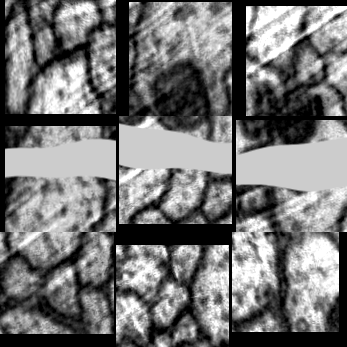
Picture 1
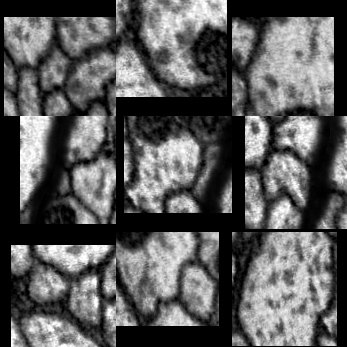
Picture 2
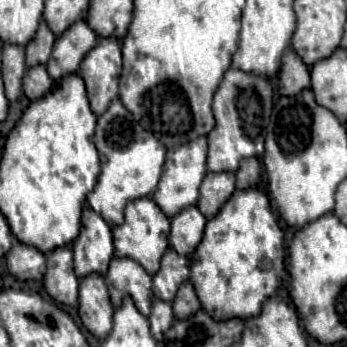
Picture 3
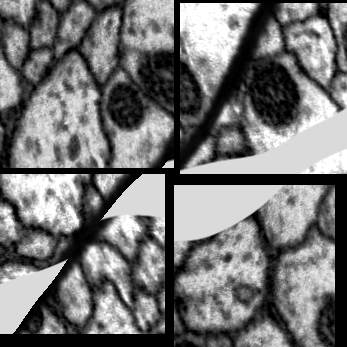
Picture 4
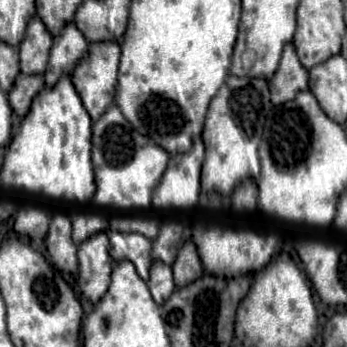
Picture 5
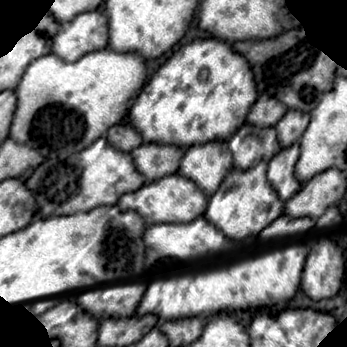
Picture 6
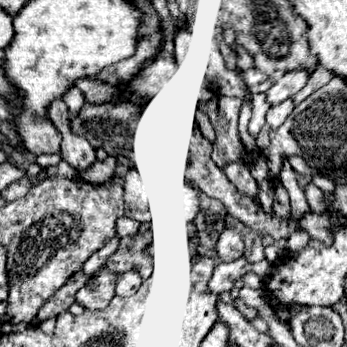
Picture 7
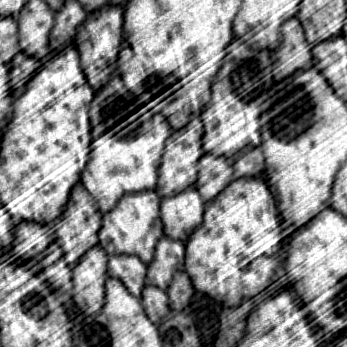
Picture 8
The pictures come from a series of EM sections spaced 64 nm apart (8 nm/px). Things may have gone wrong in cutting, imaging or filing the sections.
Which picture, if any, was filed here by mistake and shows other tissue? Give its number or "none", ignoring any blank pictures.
7

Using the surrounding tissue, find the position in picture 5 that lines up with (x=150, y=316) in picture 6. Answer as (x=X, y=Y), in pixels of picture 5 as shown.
(x=56, y=76)

